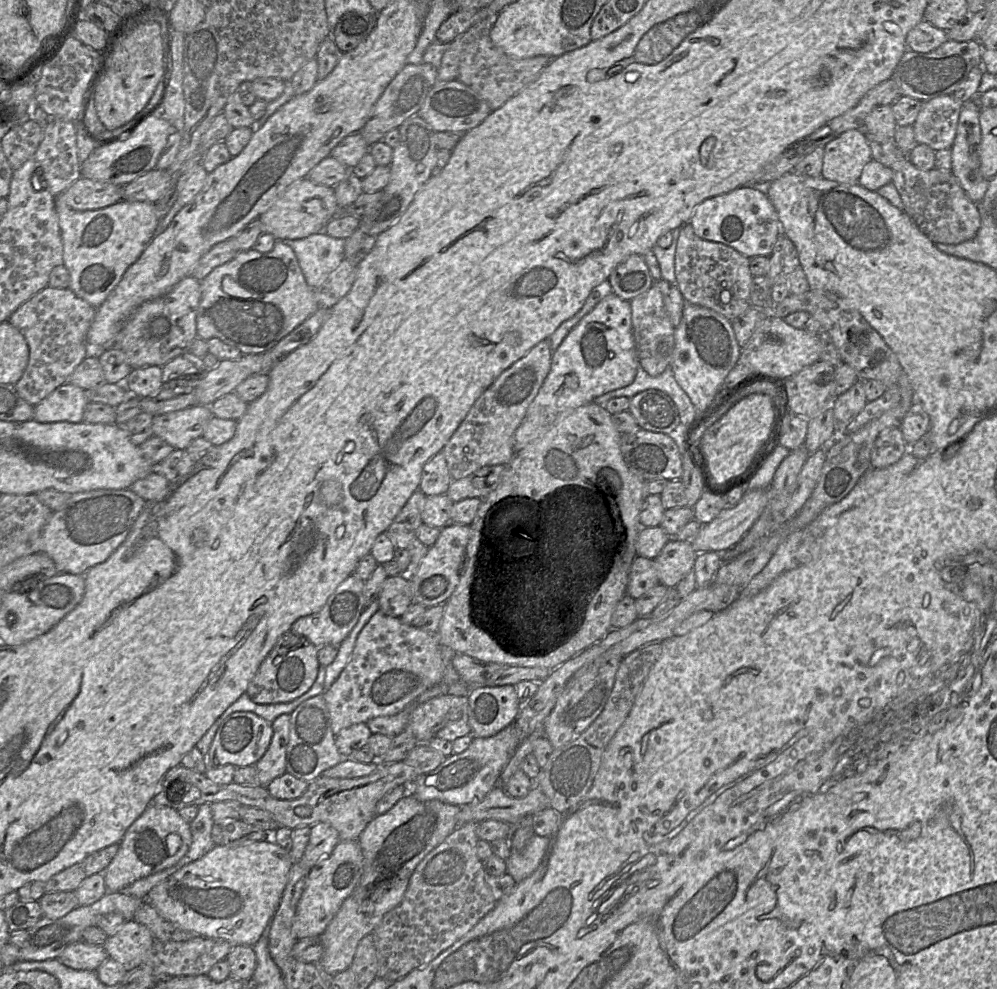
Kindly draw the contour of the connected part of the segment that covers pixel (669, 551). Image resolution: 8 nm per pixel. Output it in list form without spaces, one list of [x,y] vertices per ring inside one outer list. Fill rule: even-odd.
[[[669,540],[654,559],[659,584],[676,587],[694,567],[697,553],[689,541]]]

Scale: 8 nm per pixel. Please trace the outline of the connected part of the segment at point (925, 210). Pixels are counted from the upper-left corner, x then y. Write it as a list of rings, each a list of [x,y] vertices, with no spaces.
[[[867,134],[867,140],[872,158],[893,171],[891,183],[900,194],[904,212],[932,242],[959,244],[975,237],[981,225],[978,206],[967,196],[951,169],[920,170],[899,150],[894,138]]]

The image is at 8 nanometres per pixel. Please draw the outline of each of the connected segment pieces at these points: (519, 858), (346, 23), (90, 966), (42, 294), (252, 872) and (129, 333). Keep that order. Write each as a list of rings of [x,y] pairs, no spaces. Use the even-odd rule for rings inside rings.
[[[533,835],[522,851],[511,850],[510,856],[505,860],[506,873],[516,883],[528,878],[545,858],[551,843],[552,837]]]
[[[376,13],[343,14],[331,33],[336,46],[342,53],[355,49],[370,34],[376,21]]]
[[[78,941],[68,945],[57,959],[75,970],[96,971],[107,958],[108,954],[103,946]]]
[[[47,286],[11,314],[8,318],[9,323],[23,334],[29,347],[27,367],[22,377],[14,384],[24,400],[35,406],[56,388],[69,381],[76,367],[87,356],[87,333],[94,320],[96,310],[69,288]]]
[[[272,839],[229,847],[215,845],[202,858],[183,866],[154,886],[146,901],[159,915],[182,929],[202,937],[225,940],[234,946],[252,947],[271,923],[284,893],[293,862],[290,852]]]
[[[189,275],[166,294],[141,304],[117,336],[114,347],[121,349],[134,368],[164,366],[190,350],[197,337],[196,317],[201,300],[201,281]]]

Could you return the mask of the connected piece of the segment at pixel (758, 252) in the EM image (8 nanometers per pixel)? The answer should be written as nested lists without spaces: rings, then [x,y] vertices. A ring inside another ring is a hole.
[[[752,185],[708,198],[694,210],[689,223],[701,239],[727,245],[743,256],[769,256],[782,235],[778,213],[767,194]]]

